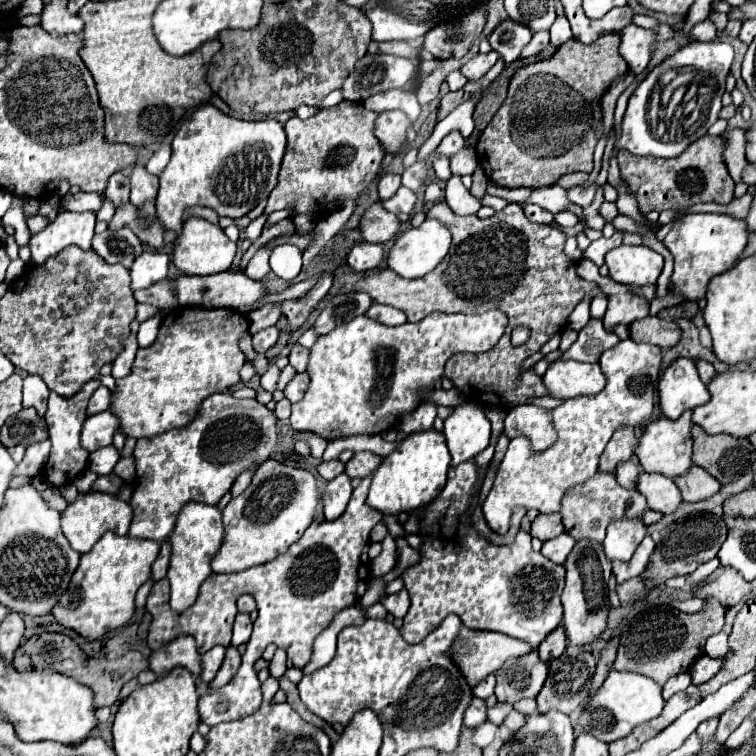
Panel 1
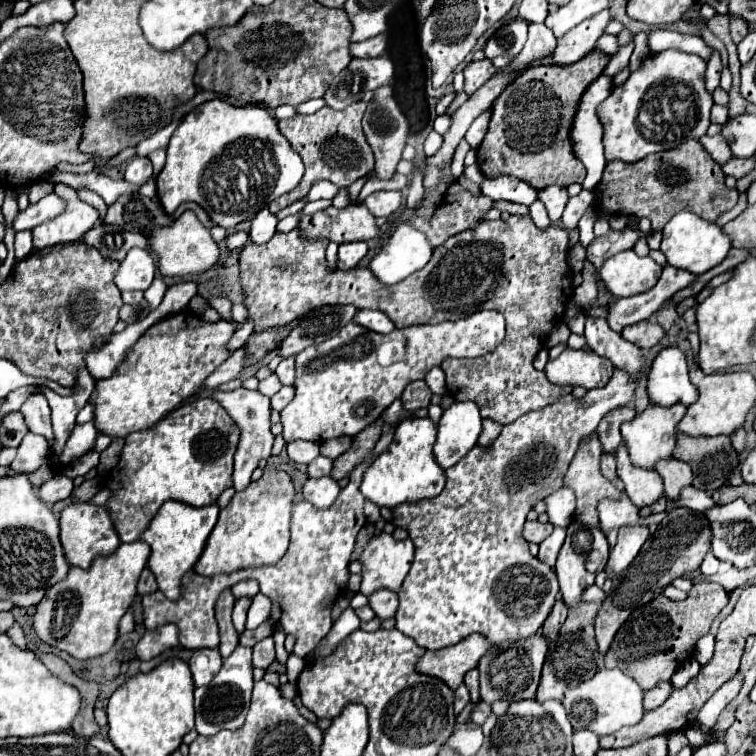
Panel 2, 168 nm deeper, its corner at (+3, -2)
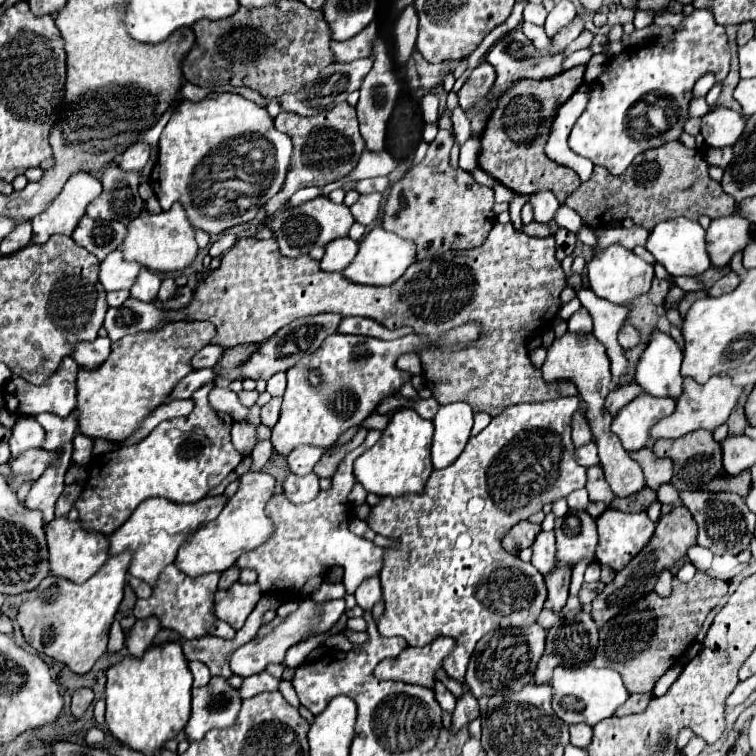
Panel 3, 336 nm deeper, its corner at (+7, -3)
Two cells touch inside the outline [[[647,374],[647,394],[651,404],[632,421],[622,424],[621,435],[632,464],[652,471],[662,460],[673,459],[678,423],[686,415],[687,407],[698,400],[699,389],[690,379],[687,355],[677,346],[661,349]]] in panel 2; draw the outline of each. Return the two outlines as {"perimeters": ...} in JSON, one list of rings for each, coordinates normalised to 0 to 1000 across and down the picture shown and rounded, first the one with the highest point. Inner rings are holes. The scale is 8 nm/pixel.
{"perimeters":[[[[898,459],[874,462],[856,495],[861,534],[889,538],[901,533],[911,538],[923,529],[925,515],[913,501],[909,470]]],[[[894,533],[889,538],[873,538],[872,536],[860,534],[853,544],[843,548],[836,557],[824,560],[821,575],[836,614],[845,620],[862,623],[876,608],[890,607],[896,575],[898,574],[897,560],[905,553],[907,545],[909,538],[901,533]]]]}

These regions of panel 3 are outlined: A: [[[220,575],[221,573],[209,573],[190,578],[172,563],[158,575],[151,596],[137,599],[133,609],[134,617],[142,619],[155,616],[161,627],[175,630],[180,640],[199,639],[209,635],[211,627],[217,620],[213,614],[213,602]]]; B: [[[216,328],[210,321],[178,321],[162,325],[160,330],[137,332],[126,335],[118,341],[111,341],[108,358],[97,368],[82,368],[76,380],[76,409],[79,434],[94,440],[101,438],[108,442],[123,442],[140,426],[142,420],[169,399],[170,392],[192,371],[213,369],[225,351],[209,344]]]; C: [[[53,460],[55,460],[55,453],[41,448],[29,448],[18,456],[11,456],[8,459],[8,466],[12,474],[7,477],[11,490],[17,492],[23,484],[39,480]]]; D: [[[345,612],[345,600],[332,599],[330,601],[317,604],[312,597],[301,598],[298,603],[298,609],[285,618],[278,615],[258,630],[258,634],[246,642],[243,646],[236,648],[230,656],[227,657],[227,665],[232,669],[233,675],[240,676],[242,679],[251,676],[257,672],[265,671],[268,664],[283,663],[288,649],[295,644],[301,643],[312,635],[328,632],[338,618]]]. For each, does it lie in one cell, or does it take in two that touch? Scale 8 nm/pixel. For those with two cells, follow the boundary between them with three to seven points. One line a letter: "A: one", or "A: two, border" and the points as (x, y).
A: one
B: two, border (208, 344), (199, 349), (191, 358), (190, 366), (192, 370)
C: one
D: one

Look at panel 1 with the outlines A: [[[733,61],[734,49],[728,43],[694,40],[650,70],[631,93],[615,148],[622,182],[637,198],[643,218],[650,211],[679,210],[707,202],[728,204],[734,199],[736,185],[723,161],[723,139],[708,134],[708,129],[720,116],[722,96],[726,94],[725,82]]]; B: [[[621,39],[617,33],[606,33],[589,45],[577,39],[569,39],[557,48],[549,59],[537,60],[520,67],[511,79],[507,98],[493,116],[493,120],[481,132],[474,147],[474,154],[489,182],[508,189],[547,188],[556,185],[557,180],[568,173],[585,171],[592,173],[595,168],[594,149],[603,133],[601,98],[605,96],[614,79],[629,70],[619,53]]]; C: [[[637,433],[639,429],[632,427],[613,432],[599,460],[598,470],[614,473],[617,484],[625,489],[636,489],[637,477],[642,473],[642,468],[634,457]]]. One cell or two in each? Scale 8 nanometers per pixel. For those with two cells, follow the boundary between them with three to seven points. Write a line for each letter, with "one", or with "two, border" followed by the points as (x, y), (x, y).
A: two, border (707, 134), (697, 138), (679, 155), (672, 157), (637, 155), (625, 149), (616, 151)
B: one
C: two, border (633, 457), (622, 460), (615, 467), (615, 472)

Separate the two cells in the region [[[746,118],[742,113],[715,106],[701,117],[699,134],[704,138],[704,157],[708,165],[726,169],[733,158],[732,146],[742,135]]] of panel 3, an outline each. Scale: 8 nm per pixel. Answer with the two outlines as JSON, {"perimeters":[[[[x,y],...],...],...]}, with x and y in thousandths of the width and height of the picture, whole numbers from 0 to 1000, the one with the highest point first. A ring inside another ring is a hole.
{"perimeters":[[[[946,140],[927,155],[925,177],[931,183],[930,193],[940,196],[968,194],[981,179],[987,156],[981,149]]],[[[931,193],[931,208],[937,218],[952,220],[952,222],[960,224],[962,218],[966,218],[966,213],[970,209],[968,194],[959,196],[940,196]]]]}

